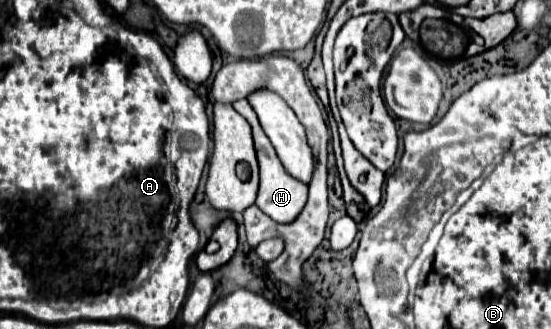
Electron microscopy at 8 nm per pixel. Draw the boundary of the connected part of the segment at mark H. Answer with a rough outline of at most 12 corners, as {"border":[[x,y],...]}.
{"border":[[249,101],[249,121],[261,175],[257,205],[287,225],[307,203],[307,185],[289,177]]}

